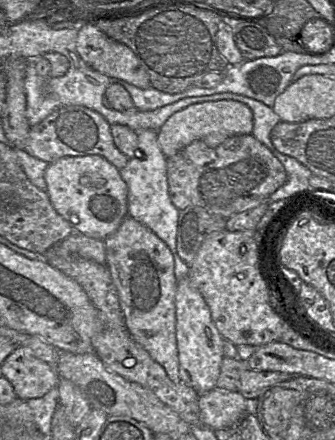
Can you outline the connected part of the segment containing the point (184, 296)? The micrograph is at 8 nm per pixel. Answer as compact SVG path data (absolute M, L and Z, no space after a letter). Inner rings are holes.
M183 278L177 282L175 293L176 309L176 342L179 360L179 376L181 382L194 388L199 394L207 393L216 387L220 374L220 367L224 358L224 338L217 330L204 298L195 289L189 278Z

